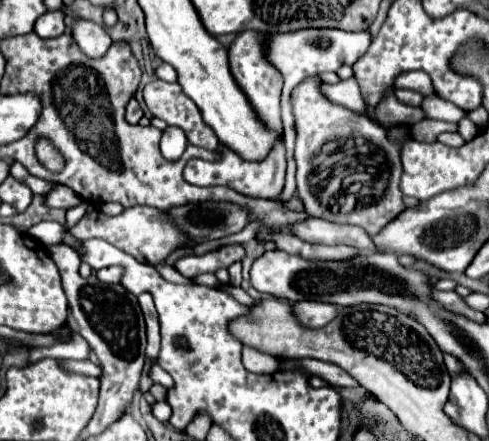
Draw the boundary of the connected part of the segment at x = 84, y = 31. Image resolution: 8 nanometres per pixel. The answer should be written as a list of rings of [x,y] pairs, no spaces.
[[[65,17],[67,25],[73,25],[73,37],[77,41],[77,45],[81,47],[81,51],[89,57],[103,57],[105,51],[109,49],[109,45],[113,43],[111,37],[107,35],[107,31],[103,27],[99,27],[93,21],[81,19],[81,21],[73,21],[71,17]]]

